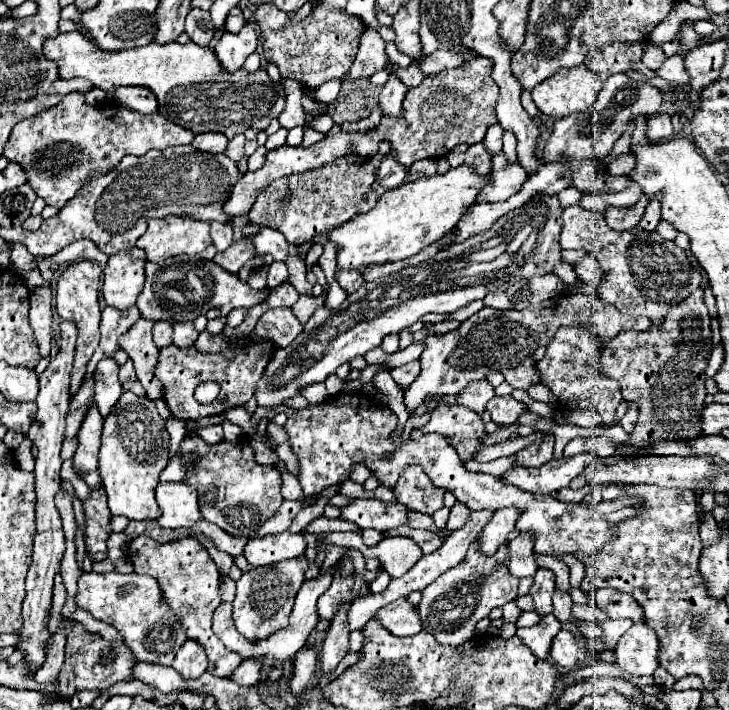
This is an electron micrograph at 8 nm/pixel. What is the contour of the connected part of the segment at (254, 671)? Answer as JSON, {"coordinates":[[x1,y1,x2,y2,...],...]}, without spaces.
{"coordinates":[[243,660,241,666,229,676,233,682,241,686,253,686,259,680,259,662,257,660]]}

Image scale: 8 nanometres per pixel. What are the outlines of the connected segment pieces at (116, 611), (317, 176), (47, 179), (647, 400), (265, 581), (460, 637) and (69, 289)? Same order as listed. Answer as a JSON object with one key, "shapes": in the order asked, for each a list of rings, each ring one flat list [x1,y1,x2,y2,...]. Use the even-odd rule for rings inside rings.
{"shapes":[[[83,572,79,578,79,592,75,594,75,604,81,610,91,612,97,620,115,626,123,636,125,644,131,648,137,660,171,666,177,650,185,642,181,624,171,614,171,608,163,602,159,594,159,584,151,576,139,574,119,574,119,572]],[[355,154,339,158,339,162,311,170,311,174,293,174,271,182,267,190,257,196,249,210,249,220,279,230,289,244,299,246,351,220,355,214,371,210,377,204,377,194,369,188,373,182,375,164,371,158,359,158]],[[73,92,63,96,57,106,15,124,3,156,23,168,27,184,45,204,59,210,89,182,91,172,109,172,111,166,117,166,131,154,143,156,153,148,163,150,167,146,189,144,193,136,195,134,163,118,159,112,145,116,115,102,91,106,85,102,85,94]],[[695,290,683,302,671,306,661,326,653,326,645,332,623,330,601,348,601,374,615,380,629,402,639,404,639,422,635,424,629,444,645,446,655,442,655,438,691,442,703,434,701,414,707,396,705,366,711,348,709,312,703,302,703,290]],[[305,556,291,558,285,562,275,562,275,566,259,566,259,570,247,570,237,580,237,594,233,600,233,620,237,630,247,638,263,638,275,630,287,626,291,606,299,586,303,584,303,574,309,568]],[[471,546,463,562,445,570,443,576,423,588,423,598,417,606,423,630,433,632,441,646,457,648,475,636,475,624,487,618,493,608,517,598,517,584,519,580,507,570,507,546,501,546,495,556,483,556]],[[81,260,75,264,69,264,67,268,61,270,61,276,57,280,57,312,65,320,73,320,79,328,79,338,77,338,77,352,75,352,75,366,71,372,71,394,77,392,81,378,85,374,85,366,89,358,93,356,97,344,99,344,99,320,101,320,101,310,97,302,97,288,99,288,99,276,101,268,89,260]]]}

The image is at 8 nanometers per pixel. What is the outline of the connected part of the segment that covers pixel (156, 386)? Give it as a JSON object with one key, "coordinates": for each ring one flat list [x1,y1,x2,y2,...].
{"coordinates":[[141,318,127,334,123,334,123,342,119,342,119,346,133,360,137,378,145,388,147,396,151,400,157,400,163,398,163,384,155,376,155,366,159,362,159,348,155,346,151,336,153,326,155,326,153,320]]}

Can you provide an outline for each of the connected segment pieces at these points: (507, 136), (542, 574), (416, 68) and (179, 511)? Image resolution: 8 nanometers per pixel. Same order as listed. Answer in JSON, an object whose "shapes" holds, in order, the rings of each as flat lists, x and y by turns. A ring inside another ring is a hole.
{"shapes":[[[503,132,503,154,505,154,505,158,510,163,518,160,515,146,517,146,517,138,511,132]],[[537,568,529,594,535,602,535,610,541,616,553,612,553,604,551,604,553,590,555,590,555,574,549,568]],[[413,60,407,68,397,68,395,70,401,78,401,82,407,86,407,88,413,88,413,86,419,86,421,80,423,80,423,72,421,72,421,66,417,60]],[[159,482,155,498,161,508,157,524,163,528,189,528,201,518,197,494,191,484]]]}

